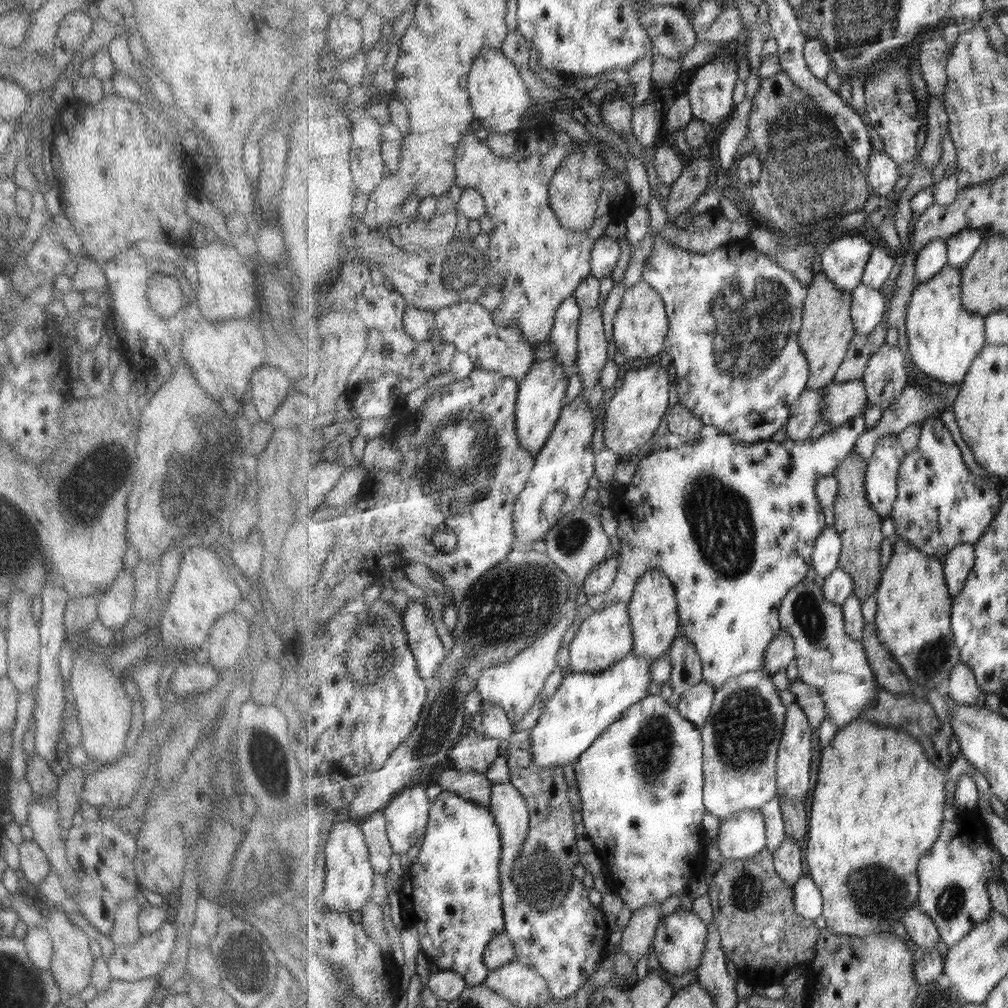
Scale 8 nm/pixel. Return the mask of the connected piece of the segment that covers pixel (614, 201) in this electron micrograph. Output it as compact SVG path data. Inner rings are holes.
M526 130L520 131L520 147L518 151L511 158L503 158L496 156L494 152L490 149L490 146L484 141L483 145L481 141L477 139L477 136L473 136L472 133L469 133L468 136L460 142L460 146L458 147L458 157L456 160L456 169L457 169L457 177L456 177L456 186L461 190L473 188L481 195L483 195L484 200L486 202L487 215L495 224L495 230L491 233L489 239L490 244L487 250L487 254L489 259L491 259L492 268L494 268L496 274L499 276L504 276L504 281L502 282L502 301L498 304L498 307L493 311L493 319L495 319L495 325L503 326L503 327L513 327L517 328L525 337L528 343L537 347L543 343L546 343L550 340L550 336L553 332L554 324L556 321L556 314L558 308L567 300L574 296L577 287L591 274L591 254L593 252L593 248L596 246L596 243L600 240L601 237L605 236L603 232L609 224L619 220L620 217L625 216L630 213L635 208L635 202L633 200L633 195L631 195L631 189L629 189L629 176L625 173L620 175L615 173L615 170L610 169L606 165L606 170L604 170L602 190L601 190L601 199L599 205L598 218L595 220L595 224L593 227L587 232L577 232L571 231L564 227L564 224L561 223L561 220L557 217L555 211L551 206L550 197L549 197L549 186L552 182L553 175L559 170L560 166L563 164L563 161L571 154L571 151L581 145L581 143L573 142L571 140L571 136L567 135L563 131L555 131L553 132L553 142L535 142L535 136L539 136L539 134L533 134L533 131Z

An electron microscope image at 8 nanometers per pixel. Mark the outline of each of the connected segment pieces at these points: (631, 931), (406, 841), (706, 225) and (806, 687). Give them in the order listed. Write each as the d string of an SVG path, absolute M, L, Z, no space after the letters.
M648 904L633 912L631 919L622 931L621 949L638 963L646 954L649 954L654 940L661 912L660 904Z
M429 781L408 786L384 810L388 837L392 849L398 855L409 852L421 836L425 836L431 814L427 796Z
M720 210L697 215L689 228L679 229L673 246L693 253L713 253L713 250L730 244L731 226L733 222L727 220Z
M801 680L790 682L789 690L795 696L795 702L808 714L813 729L819 729L828 717L828 710L819 690Z

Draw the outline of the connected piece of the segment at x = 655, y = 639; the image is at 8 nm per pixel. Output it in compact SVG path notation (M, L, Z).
M650 570L640 580L628 607L633 627L634 654L637 658L653 662L666 654L681 629L677 591L673 581L662 570Z

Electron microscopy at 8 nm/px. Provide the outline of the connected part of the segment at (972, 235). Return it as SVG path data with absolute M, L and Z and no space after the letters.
M975 229L963 230L948 238L948 265L959 269L967 265L983 245L983 240L981 231Z

